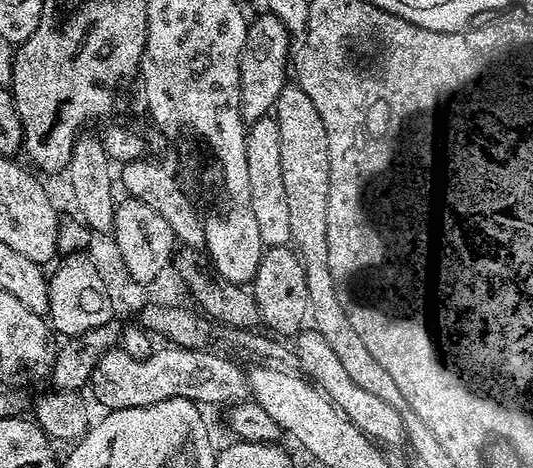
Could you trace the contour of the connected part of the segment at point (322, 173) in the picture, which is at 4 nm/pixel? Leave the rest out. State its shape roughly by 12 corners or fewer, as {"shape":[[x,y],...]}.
{"shape":[[288,82],[273,109],[309,318],[349,378],[421,416],[349,322],[327,238],[329,138]]}

